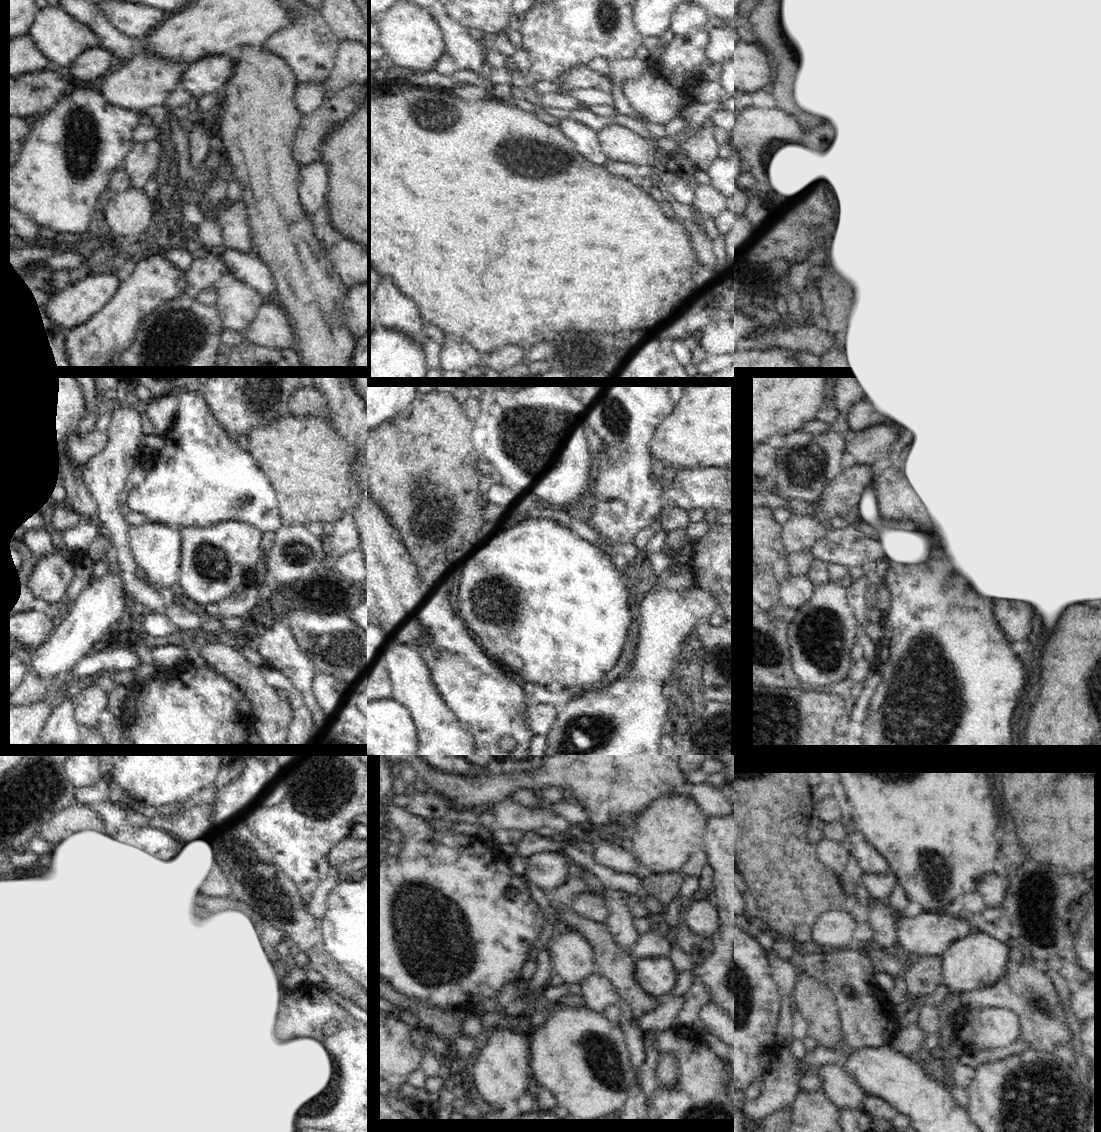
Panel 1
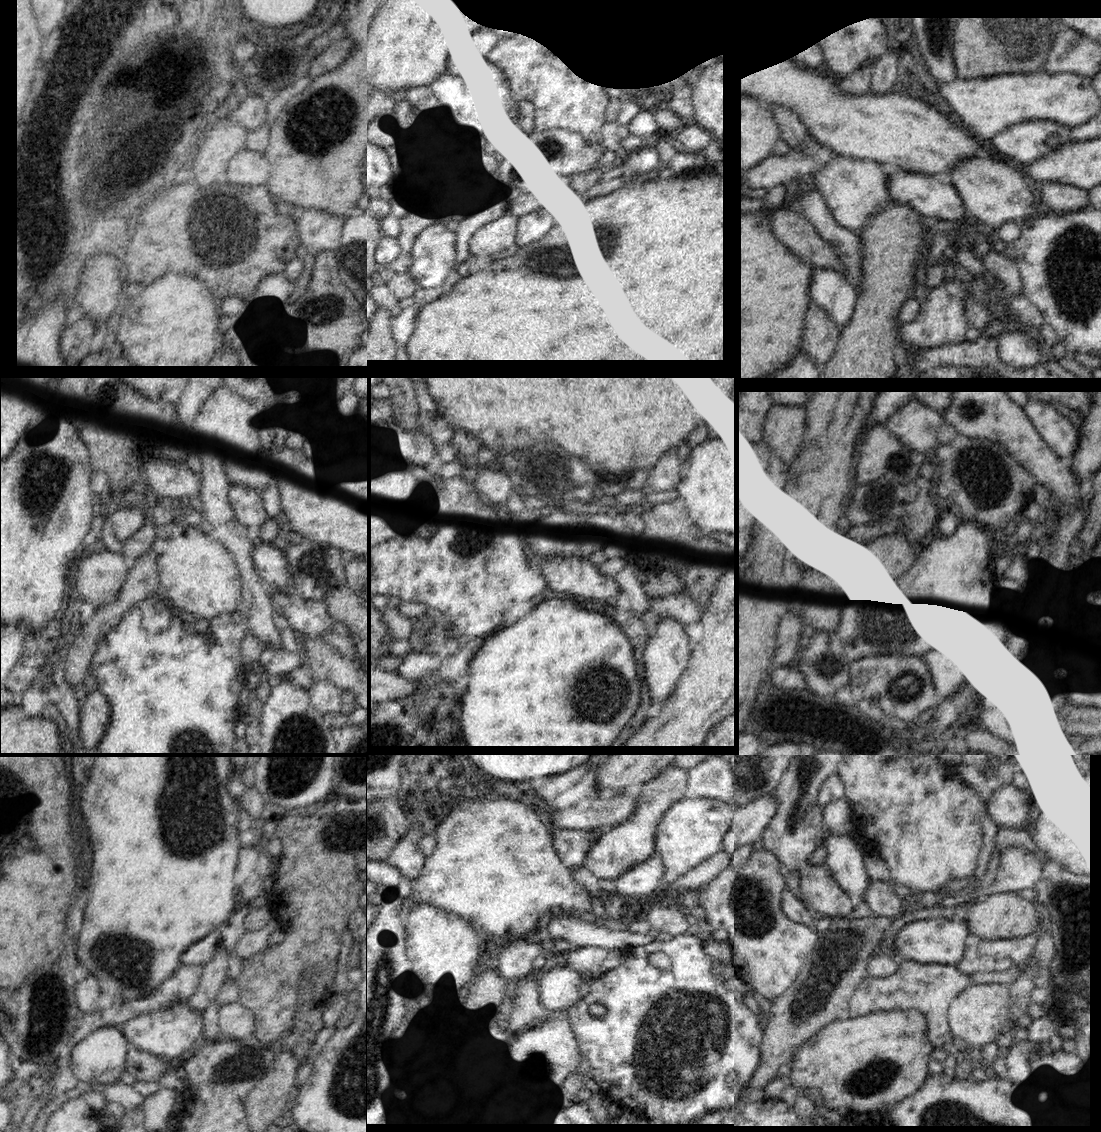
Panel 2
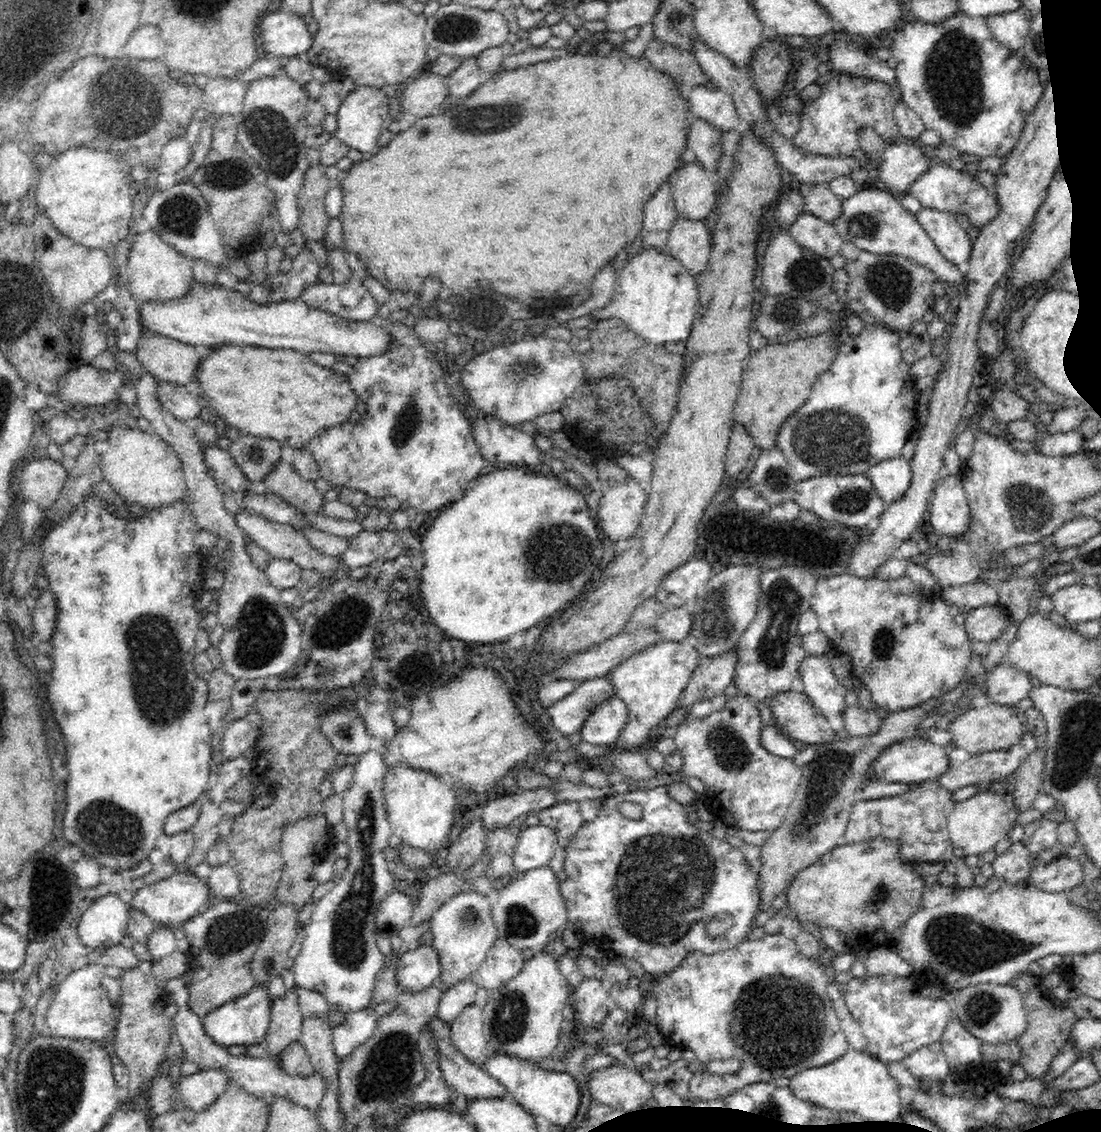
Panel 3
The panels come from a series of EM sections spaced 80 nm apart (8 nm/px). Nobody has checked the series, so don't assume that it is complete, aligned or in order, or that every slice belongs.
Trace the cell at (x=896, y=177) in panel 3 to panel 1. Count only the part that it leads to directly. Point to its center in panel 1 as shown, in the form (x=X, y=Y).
(x=130, y=212)

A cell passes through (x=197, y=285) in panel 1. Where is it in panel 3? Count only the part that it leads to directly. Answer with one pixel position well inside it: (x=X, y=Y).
(x=820, y=201)

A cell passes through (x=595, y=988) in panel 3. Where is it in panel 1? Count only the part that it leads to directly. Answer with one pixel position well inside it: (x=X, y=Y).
(x=500, y=1074)

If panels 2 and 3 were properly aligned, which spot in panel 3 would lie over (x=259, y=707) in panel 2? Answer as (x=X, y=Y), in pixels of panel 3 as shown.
(x=215, y=592)

